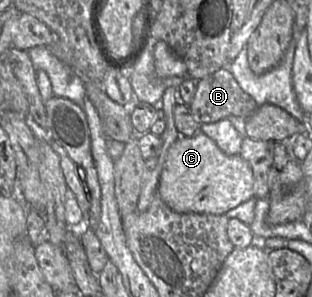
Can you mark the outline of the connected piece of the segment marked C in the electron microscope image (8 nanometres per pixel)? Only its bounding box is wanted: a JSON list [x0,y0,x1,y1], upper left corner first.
[157,131,254,215]

